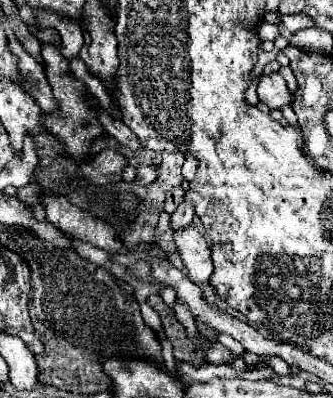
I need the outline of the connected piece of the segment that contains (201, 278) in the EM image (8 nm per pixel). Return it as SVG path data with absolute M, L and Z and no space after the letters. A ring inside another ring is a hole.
M189 225L187 229L177 231L175 239L189 279L199 285L209 285L209 277L213 275L213 261L205 237L193 225Z

